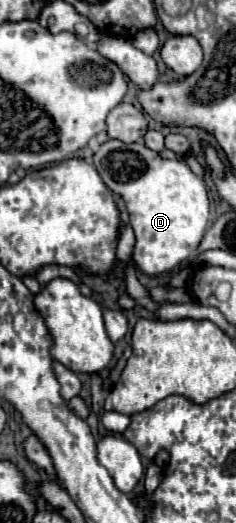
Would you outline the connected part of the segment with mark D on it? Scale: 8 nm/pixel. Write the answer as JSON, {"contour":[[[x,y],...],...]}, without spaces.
{"contour":[[[106,140],[100,146],[100,150],[94,154],[94,166],[100,178],[104,180],[104,184],[114,194],[120,194],[126,202],[126,208],[130,212],[130,226],[136,234],[132,262],[136,264],[138,270],[142,270],[144,274],[162,274],[162,272],[172,270],[186,258],[192,258],[198,252],[198,244],[208,224],[210,200],[208,200],[204,180],[198,178],[182,158],[164,160],[158,156],[158,152],[146,148],[142,142],[126,144],[120,140]]]}

